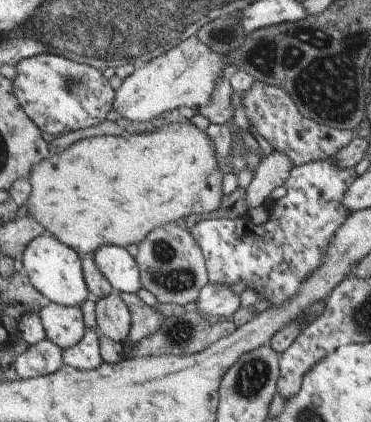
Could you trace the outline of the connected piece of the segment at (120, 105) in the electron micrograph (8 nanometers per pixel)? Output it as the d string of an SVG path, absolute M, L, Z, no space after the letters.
M191 36L184 44L176 44L170 52L140 63L120 88L114 98L114 110L131 121L146 122L152 118L162 117L176 108L188 106L198 110L210 102L214 86L219 78L228 78L235 70L234 64L226 60L230 52L218 54L200 42L198 36Z

